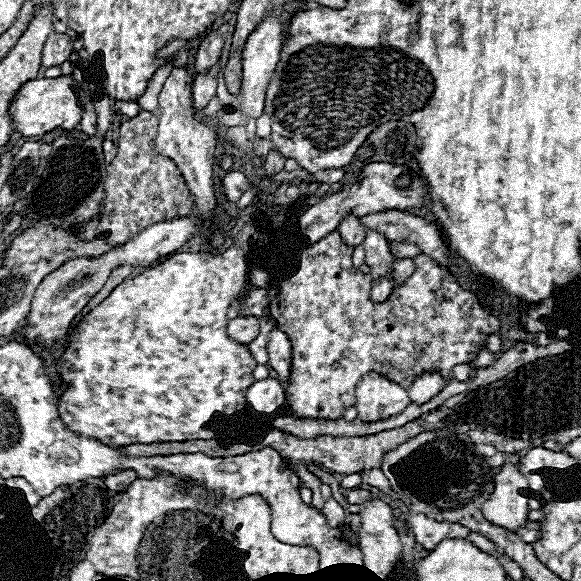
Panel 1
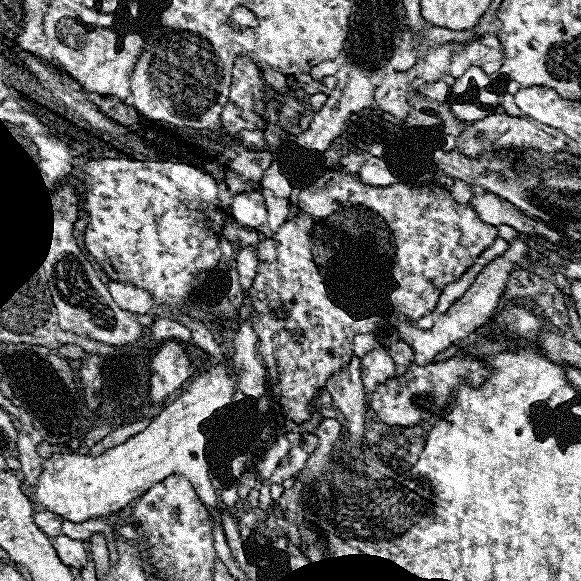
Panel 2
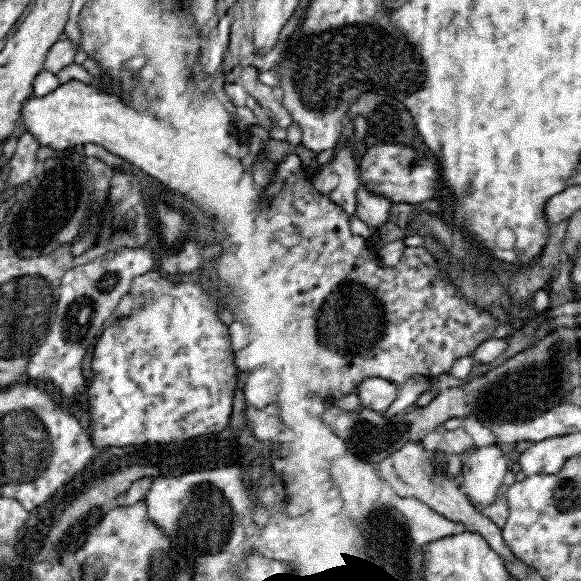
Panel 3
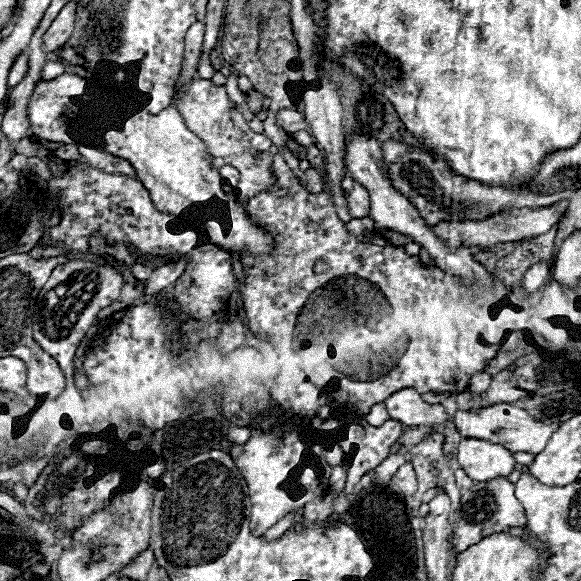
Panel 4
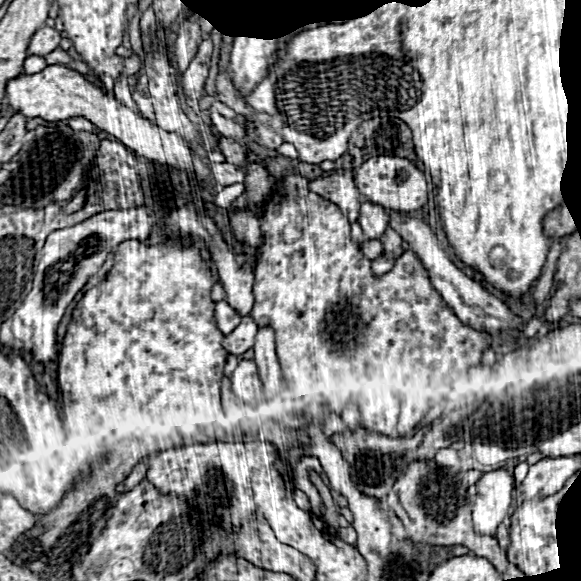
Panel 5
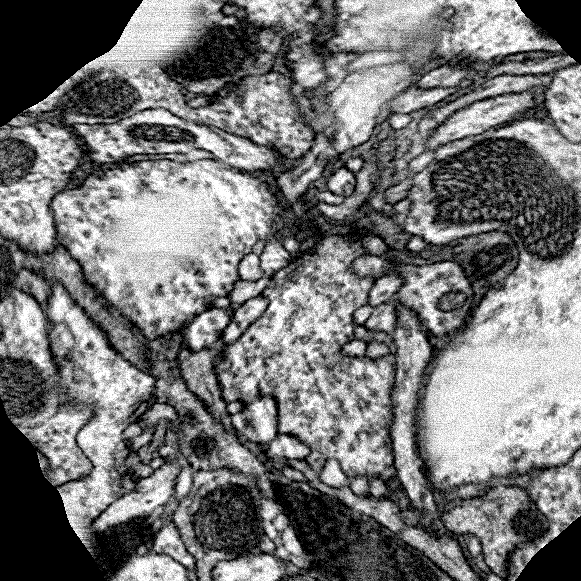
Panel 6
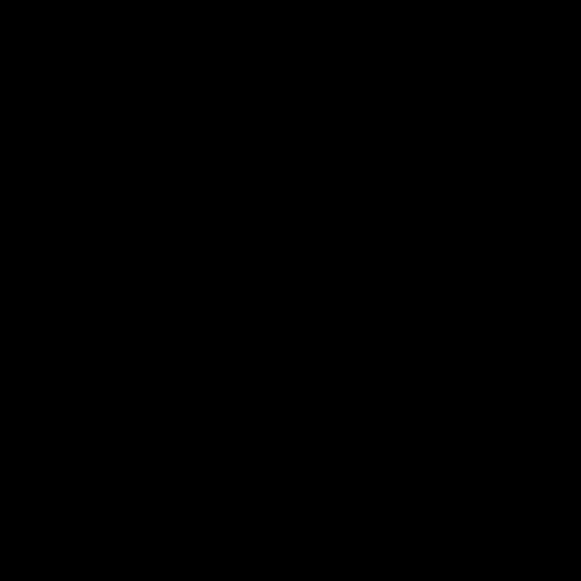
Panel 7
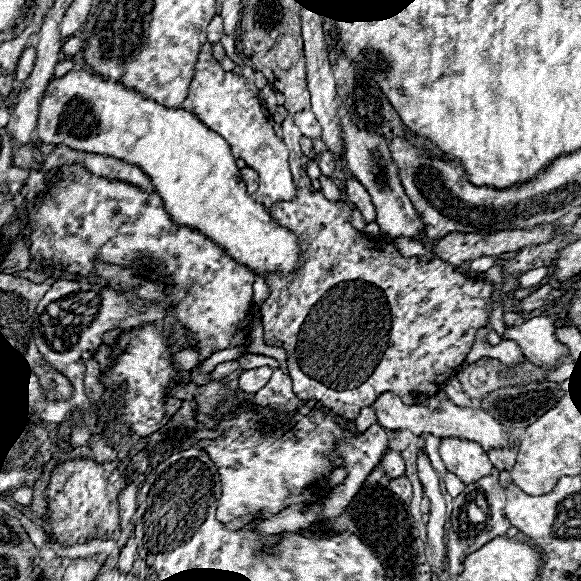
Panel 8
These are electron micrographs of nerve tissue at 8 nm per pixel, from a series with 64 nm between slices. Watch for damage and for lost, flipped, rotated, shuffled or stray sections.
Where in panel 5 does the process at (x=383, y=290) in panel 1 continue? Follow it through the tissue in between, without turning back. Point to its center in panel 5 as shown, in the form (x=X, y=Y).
(x=381, y=266)

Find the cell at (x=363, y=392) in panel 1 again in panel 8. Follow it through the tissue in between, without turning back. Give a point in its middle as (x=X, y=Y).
(x=443, y=417)

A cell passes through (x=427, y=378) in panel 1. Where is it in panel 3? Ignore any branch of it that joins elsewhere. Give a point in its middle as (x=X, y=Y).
(x=410, y=392)

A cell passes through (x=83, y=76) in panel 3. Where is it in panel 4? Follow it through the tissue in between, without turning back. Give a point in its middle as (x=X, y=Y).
(x=54, y=68)

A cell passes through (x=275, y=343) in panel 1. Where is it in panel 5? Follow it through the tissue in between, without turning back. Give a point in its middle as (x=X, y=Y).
(x=265, y=354)

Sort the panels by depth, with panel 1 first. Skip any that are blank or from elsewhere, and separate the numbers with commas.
1, 6, 5, 3, 2, 4, 8

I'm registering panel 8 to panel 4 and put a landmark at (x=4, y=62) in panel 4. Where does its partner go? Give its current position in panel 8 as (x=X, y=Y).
(x=16, y=56)

